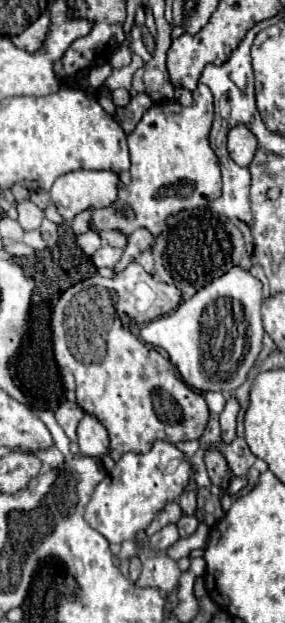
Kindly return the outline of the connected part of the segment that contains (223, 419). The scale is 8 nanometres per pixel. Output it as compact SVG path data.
M231 398L225 406L225 410L221 412L219 416L219 422L221 422L221 440L225 444L231 444L231 440L235 440L235 418L237 418L237 412L239 412L239 404L235 398Z

